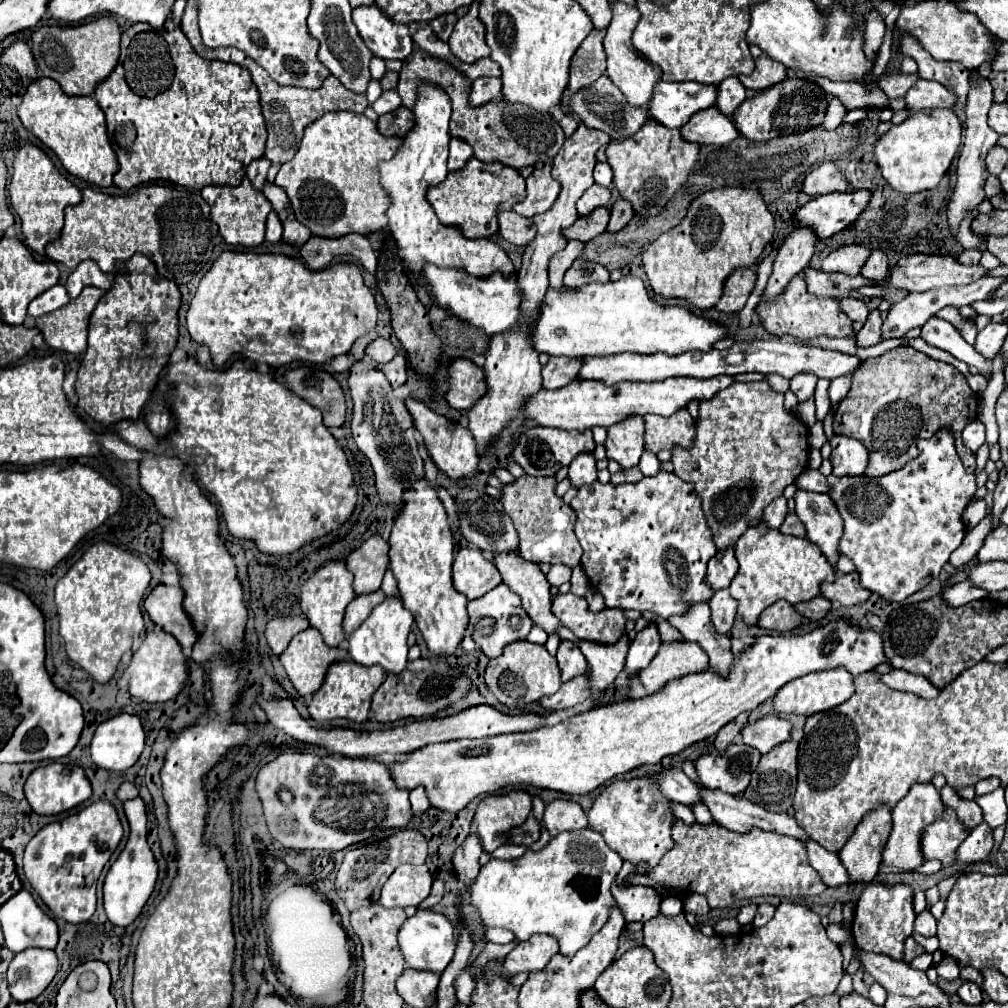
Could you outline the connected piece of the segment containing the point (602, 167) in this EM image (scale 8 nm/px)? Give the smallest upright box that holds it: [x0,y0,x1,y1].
[593,162,613,187]

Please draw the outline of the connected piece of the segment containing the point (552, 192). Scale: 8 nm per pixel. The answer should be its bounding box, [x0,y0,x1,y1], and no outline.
[514,162,560,218]

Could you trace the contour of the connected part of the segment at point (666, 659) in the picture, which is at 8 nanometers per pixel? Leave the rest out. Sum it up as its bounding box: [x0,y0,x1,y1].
[638,640,708,694]

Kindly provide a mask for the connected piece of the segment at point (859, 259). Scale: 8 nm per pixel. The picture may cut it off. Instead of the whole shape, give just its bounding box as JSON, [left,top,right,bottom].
[822,244,870,276]

